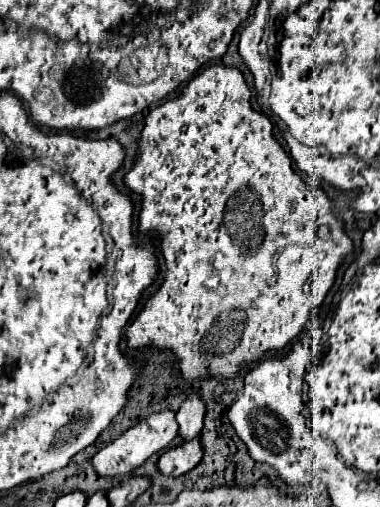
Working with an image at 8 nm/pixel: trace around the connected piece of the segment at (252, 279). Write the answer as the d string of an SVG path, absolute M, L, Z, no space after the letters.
M213 65L201 71L195 79L191 79L181 93L175 99L169 99L155 107L145 121L145 129L141 131L141 141L139 141L139 157L135 167L125 175L125 185L139 193L143 197L143 209L141 209L141 223L139 229L143 233L147 231L157 231L161 235L161 251L165 257L165 279L159 291L147 301L145 309L137 315L137 319L129 325L127 329L127 345L131 349L139 349L145 345L155 345L159 349L171 349L177 355L177 371L187 379L195 381L207 375L221 375L221 377L233 377L237 375L237 369L243 363L257 361L259 357L265 355L265 351L273 349L283 349L291 339L295 339L305 323L309 321L309 313L313 307L321 305L327 291L333 287L337 267L343 261L343 257L349 257L353 253L353 241L345 235L341 221L329 211L331 201L319 187L309 187L303 183L303 179L291 171L291 159L283 151L283 147L277 143L273 137L273 125L271 121L253 111L249 105L251 99L251 89L247 87L243 75L235 67L223 67L223 65Z

